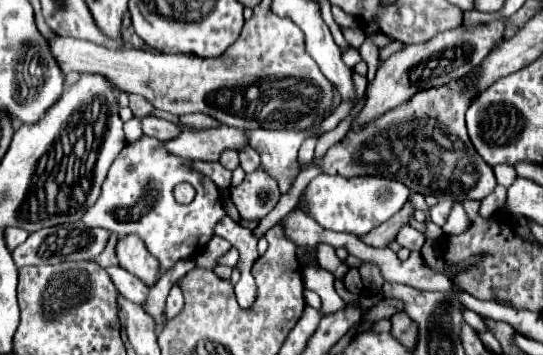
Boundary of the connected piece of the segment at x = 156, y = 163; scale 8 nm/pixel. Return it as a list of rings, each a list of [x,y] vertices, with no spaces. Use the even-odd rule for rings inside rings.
[[[142,135],[138,141],[126,143],[118,153],[102,185],[102,195],[96,205],[86,211],[82,223],[88,227],[104,227],[118,235],[138,235],[146,249],[160,261],[164,273],[176,261],[197,254],[200,247],[212,239],[214,227],[222,217],[226,217],[226,211],[220,189],[206,179],[206,175],[194,171],[190,159],[178,159],[166,151],[162,141]],[[182,181],[188,181],[196,189],[196,197],[190,205],[176,203],[172,195],[172,189]]]

